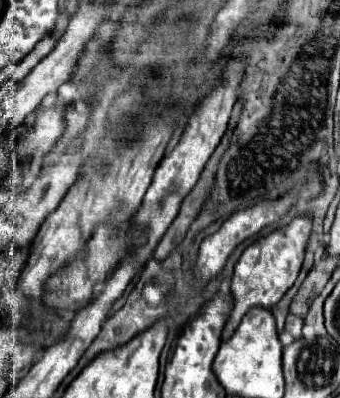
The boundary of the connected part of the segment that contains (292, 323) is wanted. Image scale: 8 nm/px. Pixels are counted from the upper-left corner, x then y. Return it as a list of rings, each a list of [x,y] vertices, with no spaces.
[[[289,315],[287,317],[285,331],[289,331],[293,335],[293,339],[299,339],[301,337],[301,327],[303,327],[303,319],[301,317],[295,317],[295,315]]]

